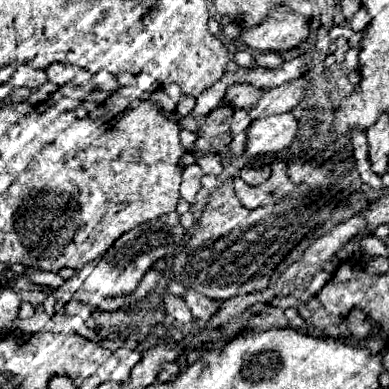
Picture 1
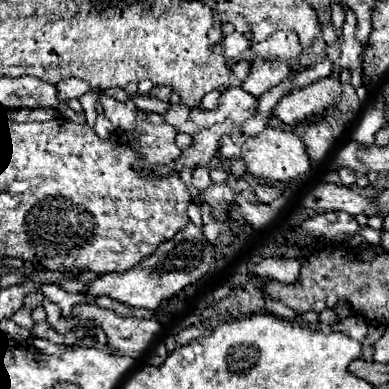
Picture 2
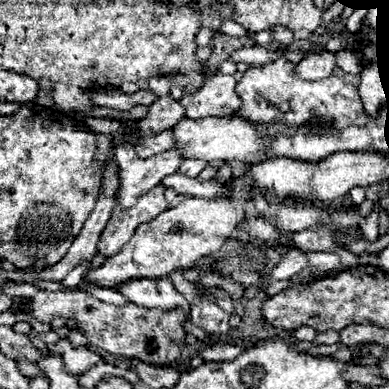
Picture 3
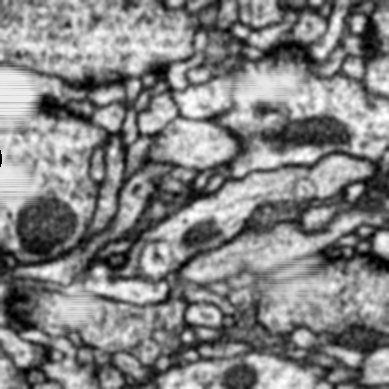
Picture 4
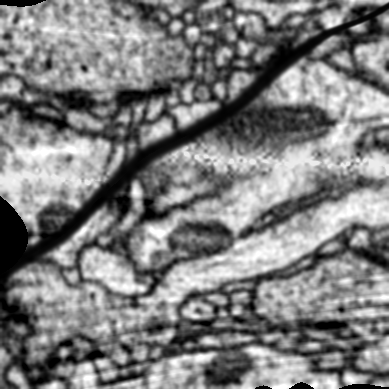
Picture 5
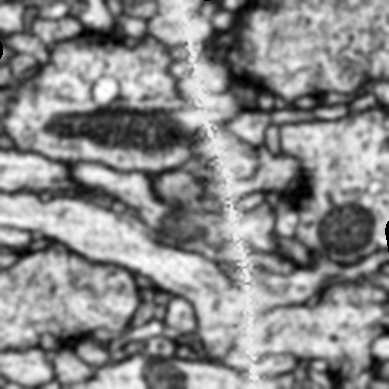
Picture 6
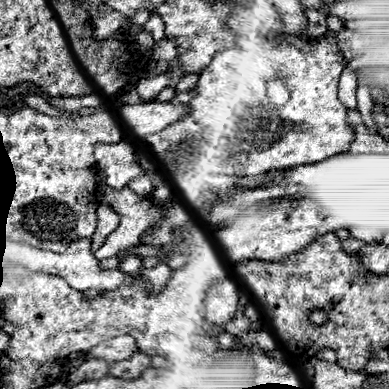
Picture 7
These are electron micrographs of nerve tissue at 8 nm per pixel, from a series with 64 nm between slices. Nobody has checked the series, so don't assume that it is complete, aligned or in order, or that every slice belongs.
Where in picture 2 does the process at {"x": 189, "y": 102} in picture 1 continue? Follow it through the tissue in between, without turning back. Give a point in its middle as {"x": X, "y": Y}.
{"x": 176, "y": 115}

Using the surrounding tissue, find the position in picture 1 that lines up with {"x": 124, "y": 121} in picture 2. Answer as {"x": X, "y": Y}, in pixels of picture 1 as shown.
{"x": 122, "y": 114}

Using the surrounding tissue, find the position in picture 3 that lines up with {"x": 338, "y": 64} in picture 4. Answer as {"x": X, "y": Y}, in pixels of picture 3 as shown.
{"x": 337, "y": 62}

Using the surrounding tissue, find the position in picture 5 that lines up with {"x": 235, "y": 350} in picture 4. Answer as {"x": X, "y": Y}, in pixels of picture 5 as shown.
{"x": 232, "y": 337}

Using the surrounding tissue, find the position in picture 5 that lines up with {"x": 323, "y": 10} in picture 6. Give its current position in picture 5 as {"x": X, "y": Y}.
{"x": 57, "y": 9}

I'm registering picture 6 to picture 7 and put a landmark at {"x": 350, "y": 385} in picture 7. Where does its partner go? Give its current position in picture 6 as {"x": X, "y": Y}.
{"x": 19, "y": 369}

